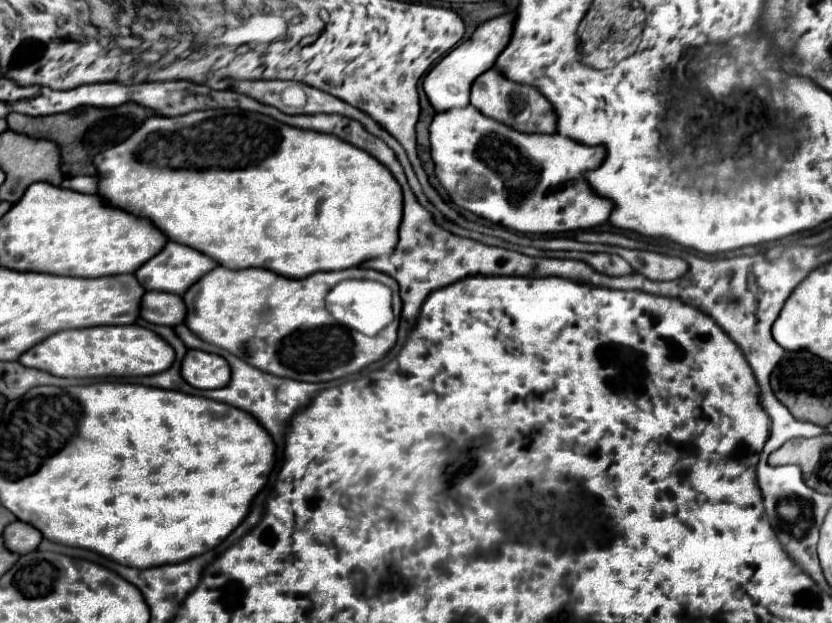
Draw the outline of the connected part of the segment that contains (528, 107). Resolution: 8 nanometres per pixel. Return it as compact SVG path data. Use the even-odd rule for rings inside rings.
M497 68L483 72L471 88L471 104L479 108L485 116L491 116L503 124L519 128L521 132L555 132L557 130L557 112L551 102L533 86L525 86L509 80Z

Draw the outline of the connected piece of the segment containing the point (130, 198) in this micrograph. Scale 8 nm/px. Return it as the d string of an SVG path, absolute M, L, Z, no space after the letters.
M199 110L177 118L149 118L143 122L139 130L133 132L125 142L101 152L95 156L95 166L99 172L99 194L107 198L113 206L129 210L133 214L151 218L151 222L165 232L169 240L183 242L207 256L211 256L217 264L225 268L267 268L271 272L301 278L313 272L327 272L327 270L345 270L359 266L365 260L387 256L395 250L399 240L399 226L403 216L403 192L397 180L375 160L371 154L355 148L353 144L337 138L335 134L323 134L315 130L303 130L289 124L283 124L271 116L263 116L259 112L249 110Z

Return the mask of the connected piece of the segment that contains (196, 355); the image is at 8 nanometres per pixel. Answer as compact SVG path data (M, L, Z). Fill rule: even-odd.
M187 350L181 374L195 388L223 388L231 380L231 366L217 354Z

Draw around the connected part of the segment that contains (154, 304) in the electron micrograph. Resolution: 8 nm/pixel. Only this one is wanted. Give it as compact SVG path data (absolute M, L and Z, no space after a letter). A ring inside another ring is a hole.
M145 292L141 316L153 324L177 326L185 322L187 308L181 296L169 292Z

